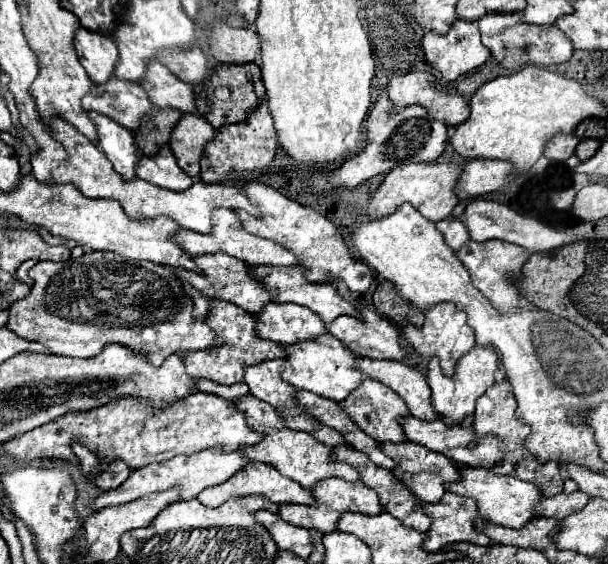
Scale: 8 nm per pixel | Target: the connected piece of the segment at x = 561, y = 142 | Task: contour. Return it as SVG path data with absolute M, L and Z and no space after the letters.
M557 135L557 139L551 139L547 143L545 157L553 161L567 161L575 153L577 145L579 145L579 139L575 135Z

